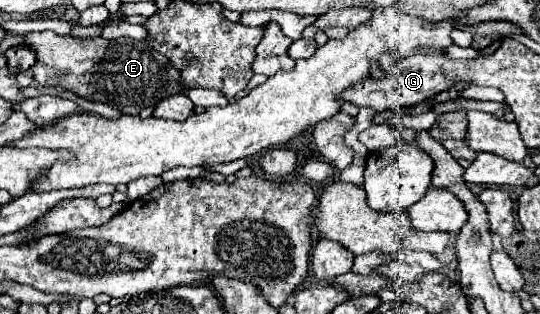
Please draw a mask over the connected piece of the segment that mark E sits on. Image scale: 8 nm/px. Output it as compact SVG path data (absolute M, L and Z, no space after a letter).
M55 32L25 34L19 46L35 52L37 60L31 66L35 82L41 86L59 86L73 90L93 102L103 102L117 108L121 114L137 116L143 106L157 106L163 98L183 94L179 68L141 40L105 40L105 38L63 38Z

